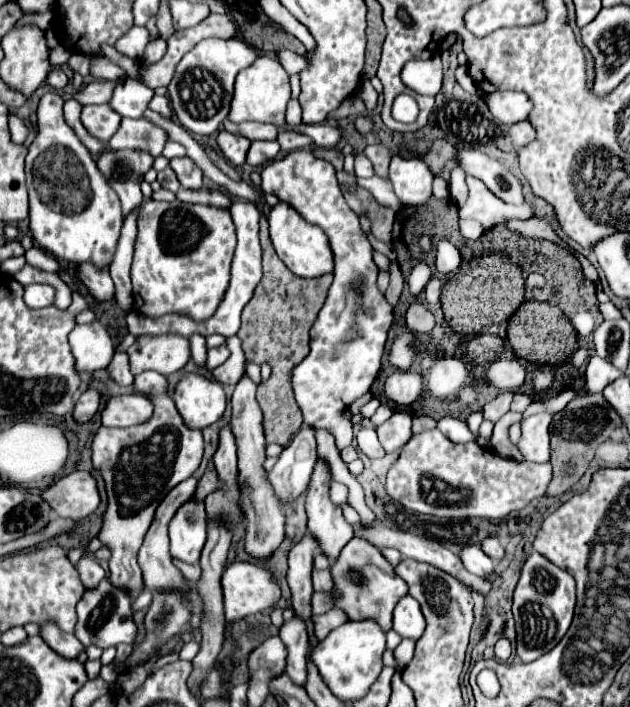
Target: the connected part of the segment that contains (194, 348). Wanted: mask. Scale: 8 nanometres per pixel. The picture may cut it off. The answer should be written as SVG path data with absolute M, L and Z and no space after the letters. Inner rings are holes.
M194 333L194 335L190 337L190 351L192 351L192 359L196 361L198 366L205 365L207 356L205 337L198 335L198 333Z

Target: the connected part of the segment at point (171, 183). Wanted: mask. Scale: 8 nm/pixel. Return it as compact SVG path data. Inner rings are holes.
M166 167L164 171L158 173L158 181L160 181L160 185L162 185L164 189L168 189L168 191L172 191L172 193L176 193L176 191L180 189L178 177L176 177L176 173L174 173L170 167Z

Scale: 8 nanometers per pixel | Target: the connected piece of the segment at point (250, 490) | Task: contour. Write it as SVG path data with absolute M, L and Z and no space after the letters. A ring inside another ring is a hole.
M244 375L242 381L236 385L234 395L232 395L232 421L230 421L230 429L236 437L236 445L238 445L238 469L240 469L240 485L242 485L242 501L244 503L244 515L248 517L246 521L246 551L258 559L264 559L268 555L272 555L278 545L284 539L284 509L272 489L272 483L268 481L268 471L264 469L264 461L266 461L266 437L264 437L264 425L262 425L264 417L262 417L262 409L258 407L256 401L256 385Z

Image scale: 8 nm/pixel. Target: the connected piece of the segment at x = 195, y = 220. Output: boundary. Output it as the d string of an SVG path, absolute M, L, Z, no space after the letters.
M146 201L138 215L138 237L132 263L134 307L146 317L162 317L168 313L186 315L194 321L210 319L222 303L230 283L230 261L236 249L236 225L228 209L192 205L184 201Z

